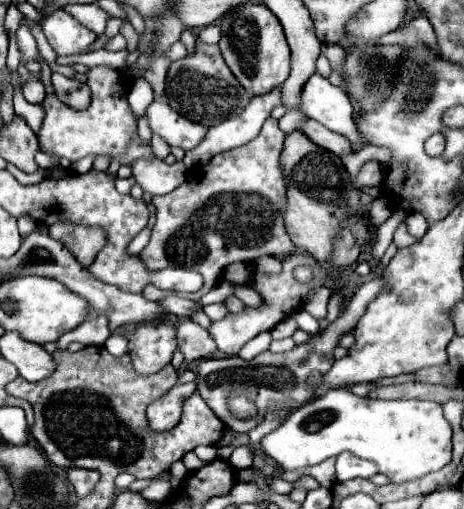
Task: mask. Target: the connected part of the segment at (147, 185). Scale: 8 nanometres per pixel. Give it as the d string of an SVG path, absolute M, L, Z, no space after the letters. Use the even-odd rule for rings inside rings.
M95 66L89 72L87 80L91 88L91 104L87 110L73 110L55 96L47 96L43 100L45 108L45 120L39 130L39 142L43 152L53 152L57 158L67 158L71 162L87 156L87 154L111 154L121 156L121 164L131 164L133 178L141 186L143 192L151 196L161 196L173 192L177 186L181 186L186 180L187 168L182 161L172 165L158 160L151 152L151 146L143 144L137 136L137 120L125 100L131 78L123 76L119 70L113 70L109 66ZM180 167L181 169L177 169ZM178 176L178 177L177 177Z

